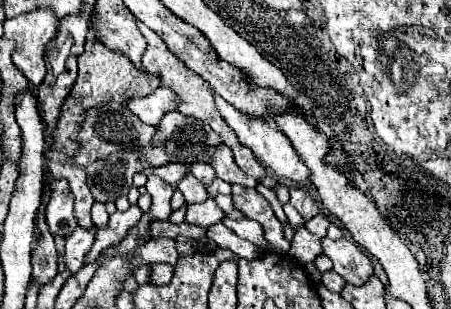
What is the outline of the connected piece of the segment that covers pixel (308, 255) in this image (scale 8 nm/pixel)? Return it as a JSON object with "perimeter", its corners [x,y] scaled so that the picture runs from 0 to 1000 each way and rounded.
{"perimeter":[[[663,731],[650,777],[645,777],[641,828],[650,828],[663,854],[681,854],[681,848],[694,848],[712,822],[716,822],[712,770],[690,757],[676,731]]]}

